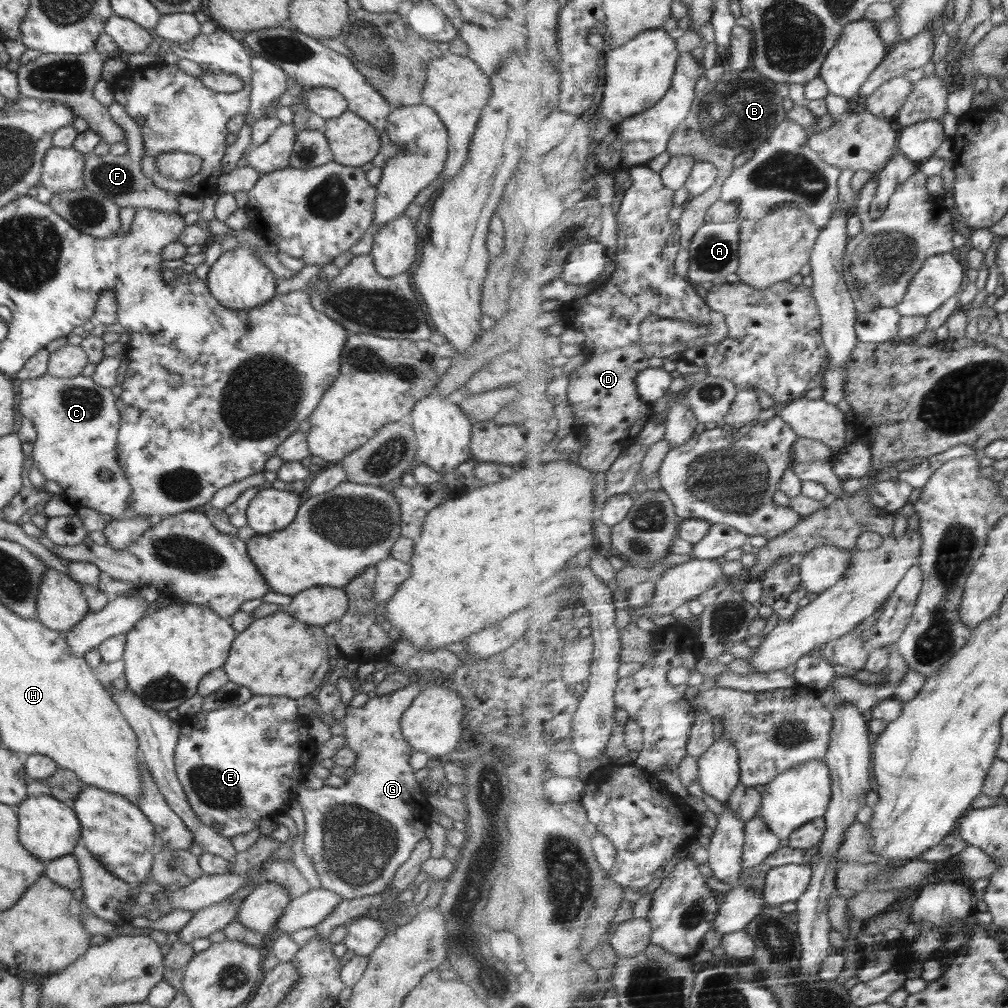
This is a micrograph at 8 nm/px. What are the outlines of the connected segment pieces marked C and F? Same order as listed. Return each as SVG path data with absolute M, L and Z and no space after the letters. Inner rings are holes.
M43 374L38 378L20 381L20 404L17 411L21 417L30 418L36 432L32 453L33 466L47 479L58 483L63 488L63 496L74 508L88 506L113 519L130 518L133 512L127 502L131 497L131 484L126 482L117 459L117 437L121 424L111 388L102 386L92 377L76 375L72 378L56 378Z
M112 101L108 106L108 113L114 122L124 130L128 151L123 155L112 155L112 153L101 156L87 154L84 167L85 188L99 196L108 198L108 200L112 200L119 208L178 211L181 194L158 188L152 182L152 179L142 172L140 161L144 154L144 145L140 126L134 122L133 118L128 116L126 109L119 102Z

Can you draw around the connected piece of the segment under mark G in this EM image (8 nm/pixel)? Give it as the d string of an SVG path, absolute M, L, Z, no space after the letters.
M420 678L406 688L369 698L363 706L348 706L342 718L346 728L343 736L345 746L353 750L357 757L347 783L340 787L324 785L318 790L309 790L303 786L297 788L296 799L301 804L306 823L304 852L310 858L322 888L336 893L342 901L386 893L415 846L426 837L434 809L427 799L428 795L416 781L414 768L410 766L413 748L403 737L400 719L414 698L428 686L431 686L428 680Z

